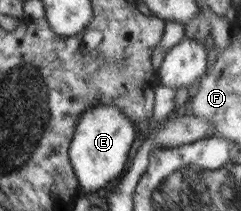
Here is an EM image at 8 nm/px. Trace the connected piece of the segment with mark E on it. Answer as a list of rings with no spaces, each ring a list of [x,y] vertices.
[[[97,104],[83,112],[75,125],[75,133],[67,150],[80,187],[85,191],[98,191],[108,188],[111,182],[117,182],[127,168],[125,163],[133,142],[134,122],[117,105]]]

